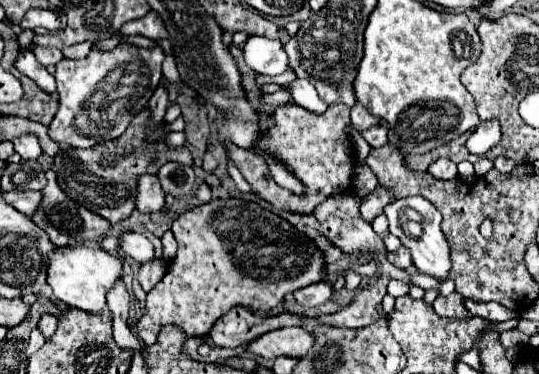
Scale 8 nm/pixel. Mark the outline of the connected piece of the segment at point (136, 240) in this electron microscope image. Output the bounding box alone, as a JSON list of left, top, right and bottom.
[119,231,155,263]

